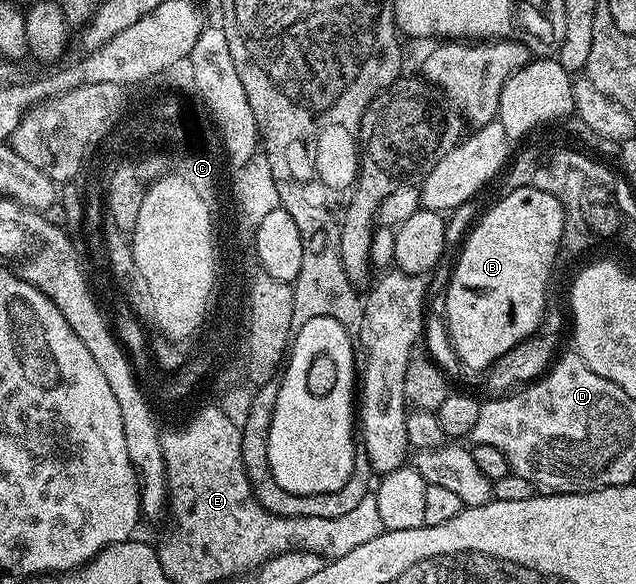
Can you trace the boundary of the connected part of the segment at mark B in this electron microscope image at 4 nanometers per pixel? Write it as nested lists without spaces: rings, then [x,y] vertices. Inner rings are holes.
[[[533,186],[512,189],[479,218],[478,225],[462,244],[458,265],[450,276],[444,307],[446,329],[450,331],[450,340],[463,369],[488,369],[502,355],[541,329],[548,293],[546,283],[550,280],[550,271],[555,271],[554,259],[560,251],[562,234],[566,231],[562,203],[552,198],[552,194]]]

